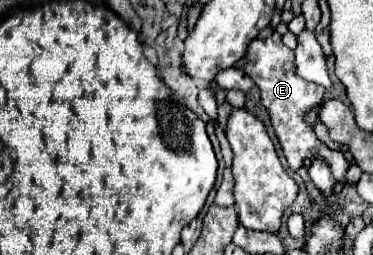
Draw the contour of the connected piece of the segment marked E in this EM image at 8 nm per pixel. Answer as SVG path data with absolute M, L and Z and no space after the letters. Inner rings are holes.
M274 32L270 38L266 40L254 40L248 46L248 54L246 54L246 64L242 68L242 72L246 76L250 76L254 80L254 84L260 90L260 102L262 106L268 110L272 128L278 136L278 142L284 150L286 162L293 171L298 171L304 164L304 160L312 160L312 158L320 158L328 164L330 172L334 174L336 180L342 180L344 172L348 170L348 162L344 158L344 154L340 150L330 150L324 142L320 142L312 130L312 126L306 124L304 116L310 108L320 106L324 102L324 88L302 80L296 74L296 66L294 66L294 52L282 44L282 38L278 32Z

